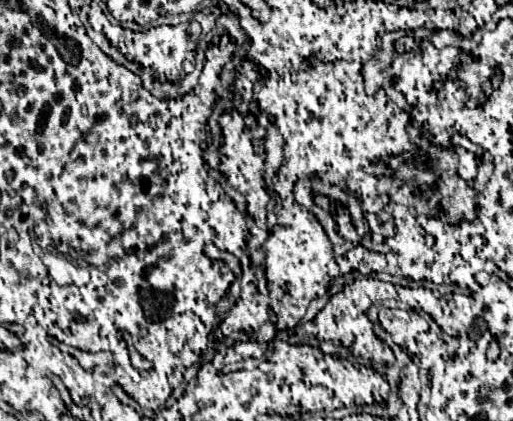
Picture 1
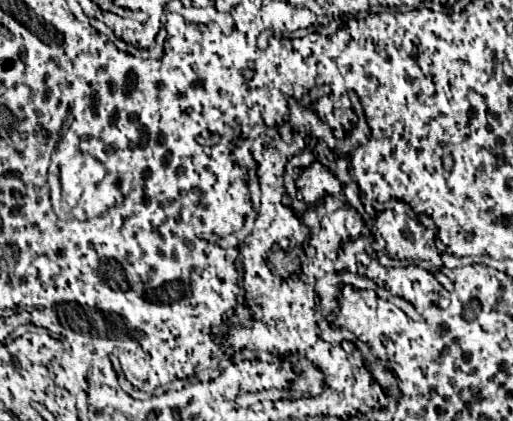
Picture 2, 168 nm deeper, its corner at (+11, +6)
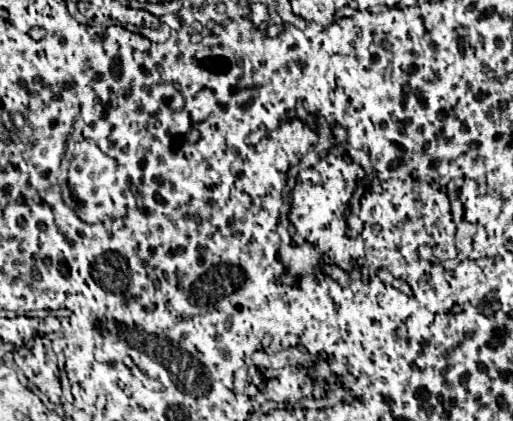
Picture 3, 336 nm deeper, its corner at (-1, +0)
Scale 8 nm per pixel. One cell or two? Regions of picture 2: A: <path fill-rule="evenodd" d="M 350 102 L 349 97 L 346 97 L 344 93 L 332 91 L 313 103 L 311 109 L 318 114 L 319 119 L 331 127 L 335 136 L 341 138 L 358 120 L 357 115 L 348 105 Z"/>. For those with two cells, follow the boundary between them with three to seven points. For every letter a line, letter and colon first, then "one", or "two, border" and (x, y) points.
A: one

